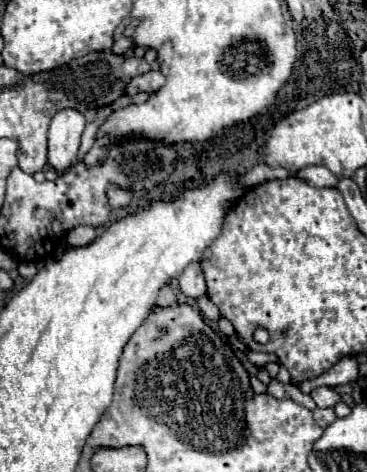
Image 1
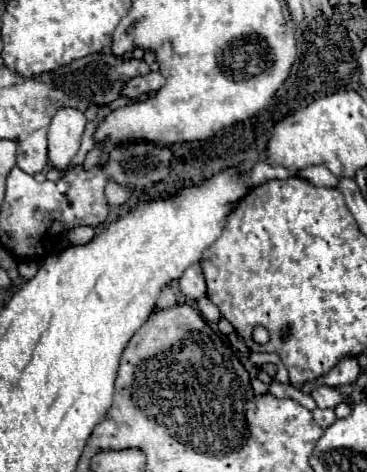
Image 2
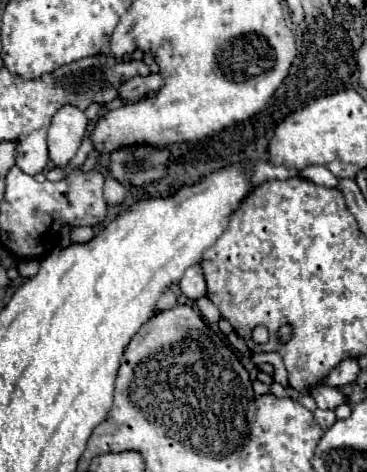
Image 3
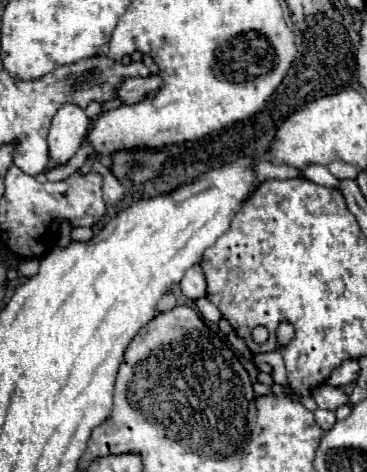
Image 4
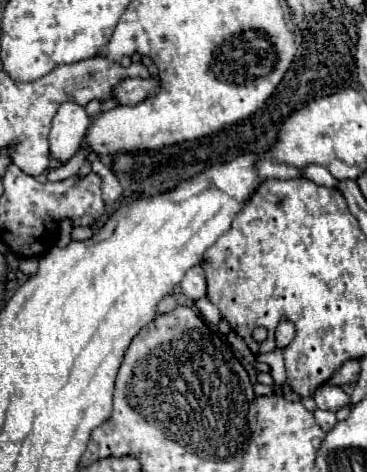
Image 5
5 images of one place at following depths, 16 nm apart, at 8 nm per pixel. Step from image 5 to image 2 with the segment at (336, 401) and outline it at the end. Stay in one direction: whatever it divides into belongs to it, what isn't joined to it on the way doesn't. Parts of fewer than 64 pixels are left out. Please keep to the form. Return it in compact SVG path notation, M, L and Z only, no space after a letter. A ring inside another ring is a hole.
M318 386L310 392L310 396L316 400L318 408L336 408L344 402L344 396L332 386Z

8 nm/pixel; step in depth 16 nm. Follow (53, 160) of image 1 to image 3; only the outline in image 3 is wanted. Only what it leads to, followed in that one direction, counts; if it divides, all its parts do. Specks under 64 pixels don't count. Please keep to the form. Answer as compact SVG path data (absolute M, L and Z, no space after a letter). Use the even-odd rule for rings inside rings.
M66 104L56 112L56 116L52 118L52 126L48 130L50 160L56 166L66 166L70 162L70 158L80 148L86 126L88 126L86 114L72 104Z

